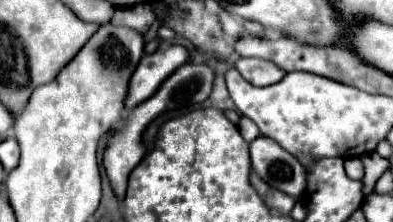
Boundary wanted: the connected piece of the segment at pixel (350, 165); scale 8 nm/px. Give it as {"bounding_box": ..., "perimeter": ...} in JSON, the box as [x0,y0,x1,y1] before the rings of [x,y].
{"bounding_box":[346,159,364,179],"perimeter":[[[346,159],[346,173],[352,179],[360,179],[364,175],[364,169],[362,169],[360,159]]]}

